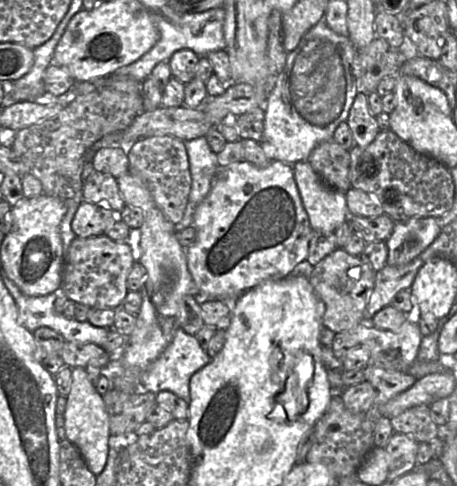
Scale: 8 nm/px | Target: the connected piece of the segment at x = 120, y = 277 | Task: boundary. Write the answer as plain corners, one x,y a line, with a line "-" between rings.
107,235
76,237
70,244
64,260
61,291
76,303
96,308
122,308
127,293
127,277
135,260
131,247

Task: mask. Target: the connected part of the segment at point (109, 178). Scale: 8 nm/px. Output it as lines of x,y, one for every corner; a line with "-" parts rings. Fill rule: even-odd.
94,171
83,186
83,199
93,204
105,204
117,215
125,207
117,179
112,175

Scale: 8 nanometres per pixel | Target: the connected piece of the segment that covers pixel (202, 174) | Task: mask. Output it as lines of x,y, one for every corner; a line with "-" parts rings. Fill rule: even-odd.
206,136
184,141
192,176
188,203
180,222
175,224
176,232
192,226
197,206
208,195
219,169
217,154
212,151

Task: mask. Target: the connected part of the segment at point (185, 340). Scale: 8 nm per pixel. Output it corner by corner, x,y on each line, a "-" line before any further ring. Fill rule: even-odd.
179,327
165,350
140,374
139,385
143,390
154,394
160,391
171,391
190,403
190,379
197,371
206,366
211,359
209,354
200,346
196,336
186,333

